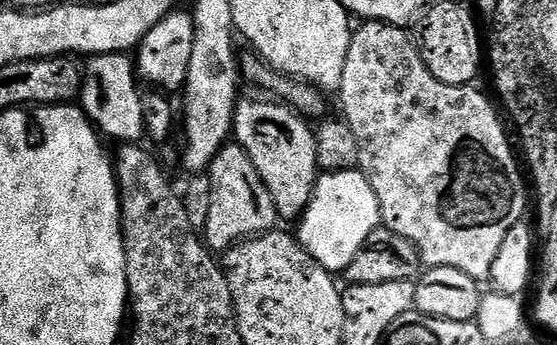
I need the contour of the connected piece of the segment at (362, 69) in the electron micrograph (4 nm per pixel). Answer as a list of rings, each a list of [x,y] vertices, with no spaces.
[[[371,20],[360,25],[354,31],[351,38],[350,49],[347,53],[347,62],[344,63],[342,84],[339,89],[339,96],[341,96],[341,112],[340,115],[351,126],[352,132],[355,133],[355,139],[359,142],[359,171],[367,178],[367,182],[371,186],[371,190],[375,190],[375,198],[379,198],[379,210],[381,211],[381,224],[384,227],[390,228],[395,234],[399,234],[403,238],[407,238],[407,242],[411,242],[417,247],[417,253],[421,256],[422,265],[429,268],[450,268],[451,270],[463,270],[463,274],[467,274],[472,280],[478,282],[488,281],[491,274],[491,262],[495,262],[495,254],[499,254],[499,246],[503,246],[503,238],[507,238],[507,230],[511,230],[511,226],[522,223],[525,212],[525,188],[527,192],[527,180],[523,175],[522,165],[513,157],[513,148],[509,145],[509,136],[505,133],[505,128],[501,125],[501,120],[497,117],[497,112],[493,109],[493,104],[484,96],[483,93],[477,89],[477,86],[447,86],[447,82],[439,82],[439,78],[435,78],[435,74],[431,74],[431,70],[427,70],[427,66],[421,57],[421,51],[417,49],[414,37],[405,33],[404,27],[395,24],[382,24],[380,20]]]

